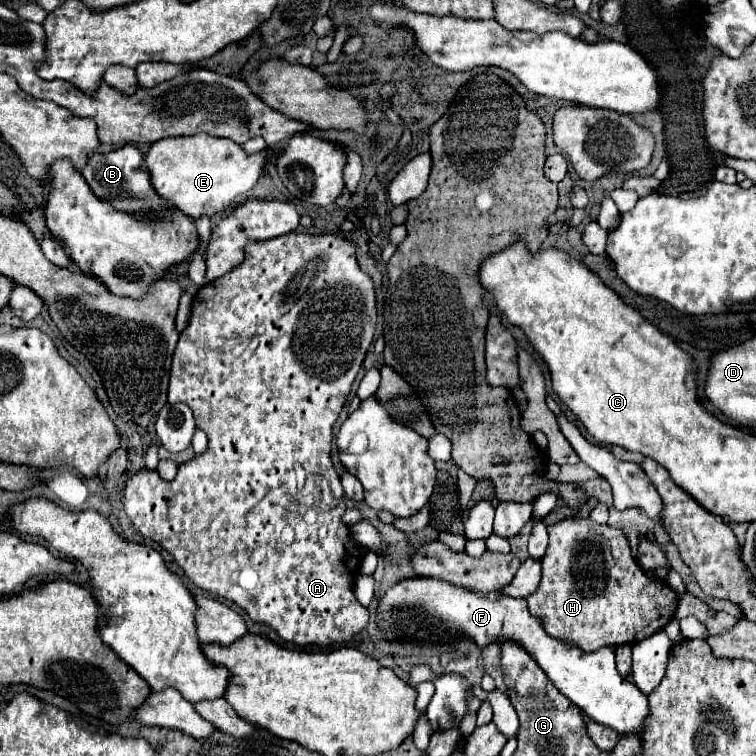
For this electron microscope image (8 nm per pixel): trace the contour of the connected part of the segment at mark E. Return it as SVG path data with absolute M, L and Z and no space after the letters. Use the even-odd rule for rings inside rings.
M197 133L193 137L163 137L153 143L143 155L141 169L151 173L155 193L173 201L191 219L197 219L201 215L213 217L215 213L223 213L233 201L247 195L259 179L265 157L267 151L247 155L241 145L229 139Z

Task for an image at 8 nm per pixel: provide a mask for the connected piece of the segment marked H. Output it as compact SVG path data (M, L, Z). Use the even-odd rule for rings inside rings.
M569 517L551 527L549 547L541 559L543 579L539 589L527 599L529 611L543 619L551 637L573 641L579 649L593 653L603 645L633 645L653 633L661 631L677 613L681 595L667 585L667 581L651 579L635 561L629 549L629 541L621 529L611 525L597 525L591 519Z

